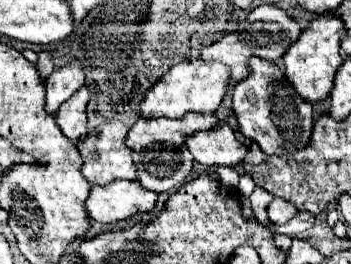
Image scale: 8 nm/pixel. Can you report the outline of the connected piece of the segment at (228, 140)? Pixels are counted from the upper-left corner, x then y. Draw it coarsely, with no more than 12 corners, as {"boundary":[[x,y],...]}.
{"boundary":[[227,122],[187,136],[203,166],[235,166],[247,146]]}

